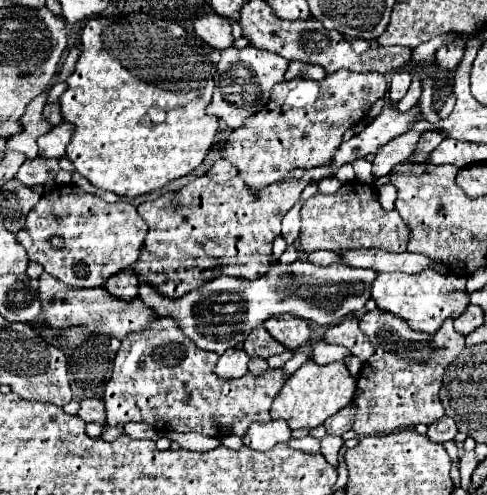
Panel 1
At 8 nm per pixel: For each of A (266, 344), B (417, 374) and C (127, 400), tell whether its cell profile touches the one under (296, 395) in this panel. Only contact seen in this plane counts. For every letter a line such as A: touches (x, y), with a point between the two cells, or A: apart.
A: apart
B: touches (354, 391)
C: touches (273, 399)

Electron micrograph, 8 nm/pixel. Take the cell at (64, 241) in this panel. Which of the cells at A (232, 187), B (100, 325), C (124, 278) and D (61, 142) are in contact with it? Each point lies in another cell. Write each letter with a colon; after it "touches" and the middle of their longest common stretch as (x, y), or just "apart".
A: touches (144, 237)
B: touches (70, 285)
C: touches (115, 273)
D: apart

